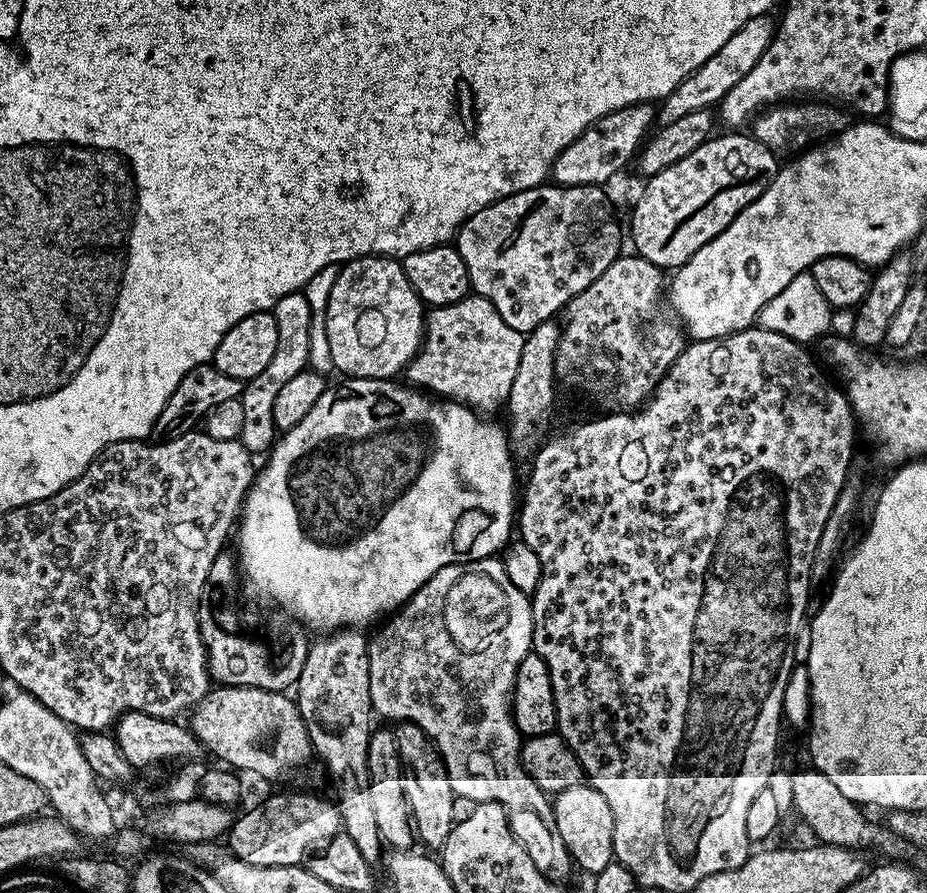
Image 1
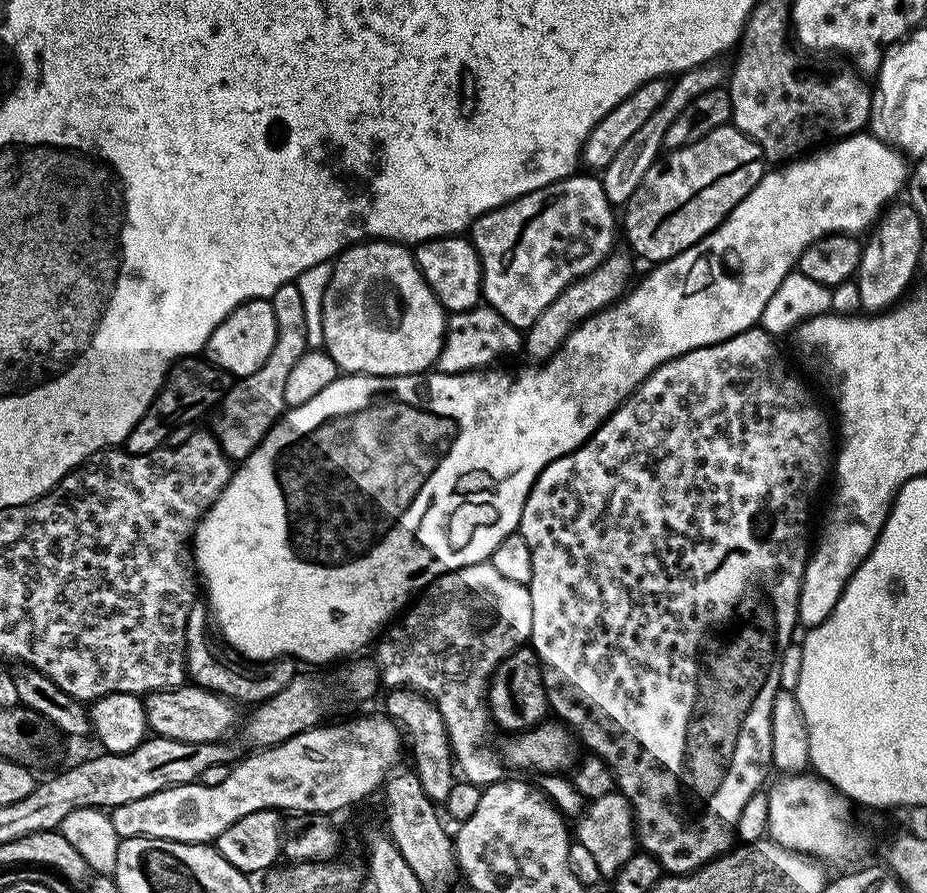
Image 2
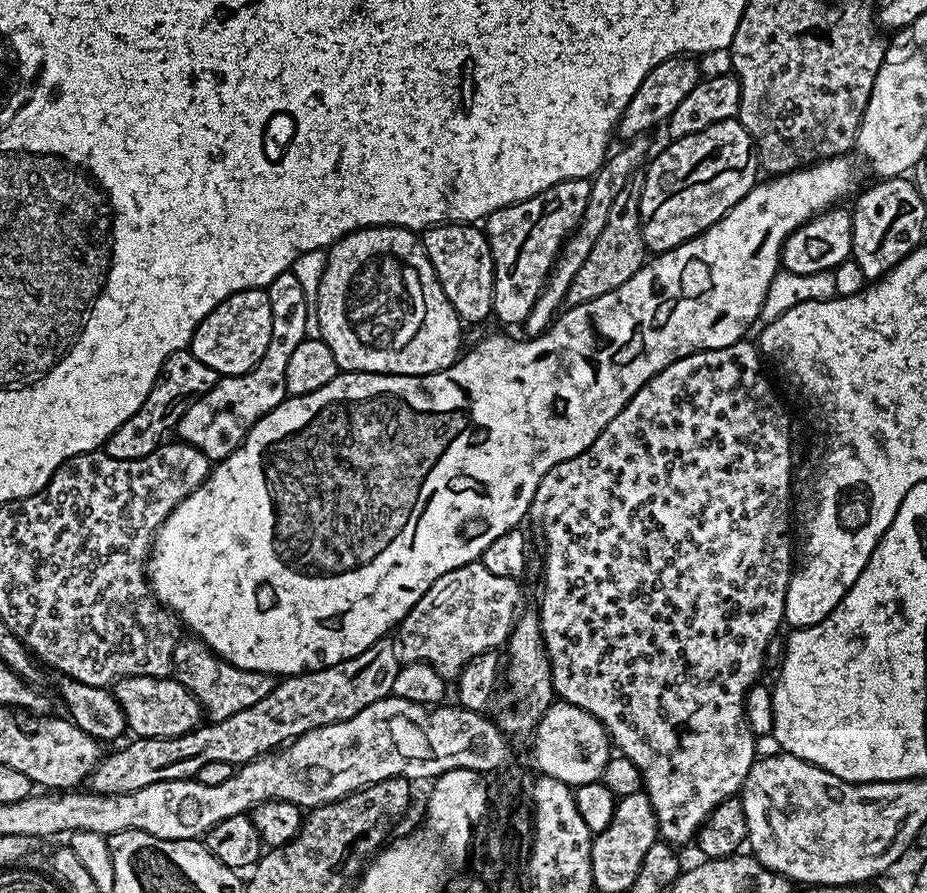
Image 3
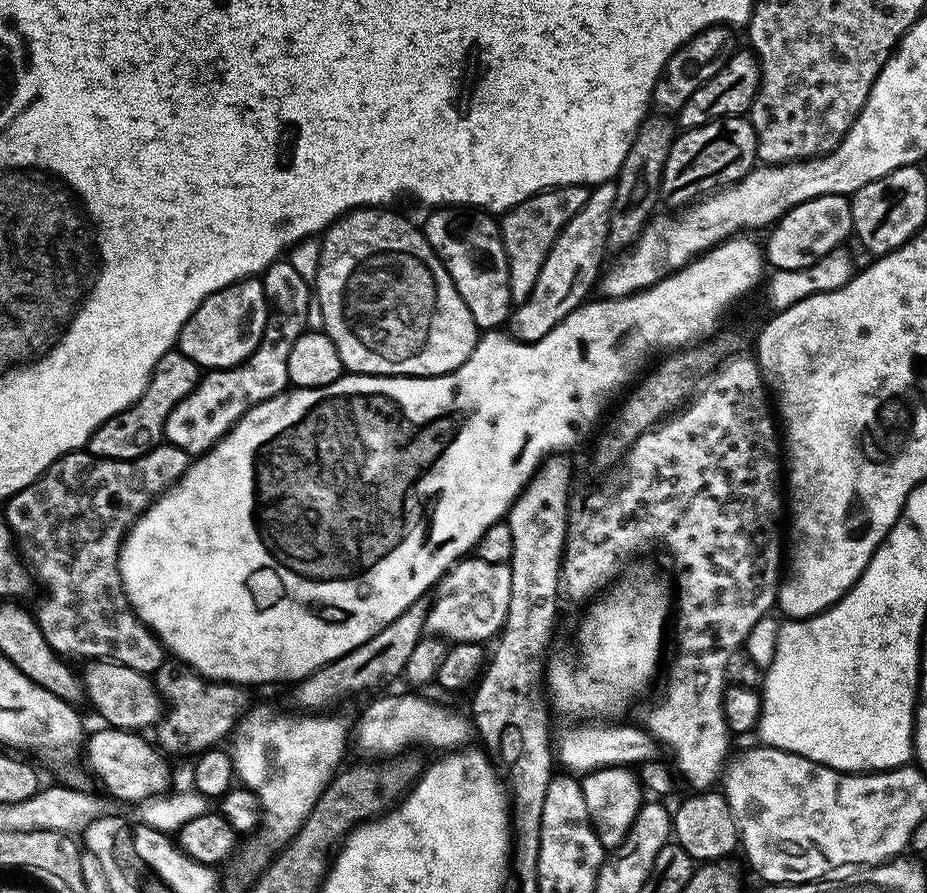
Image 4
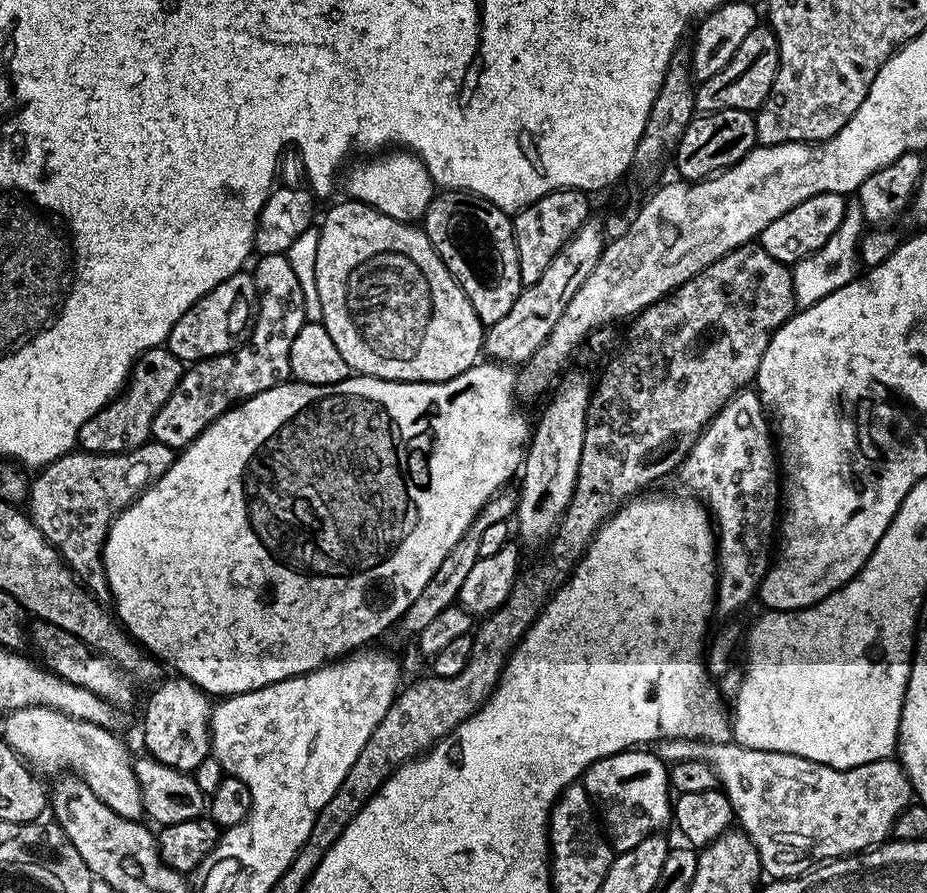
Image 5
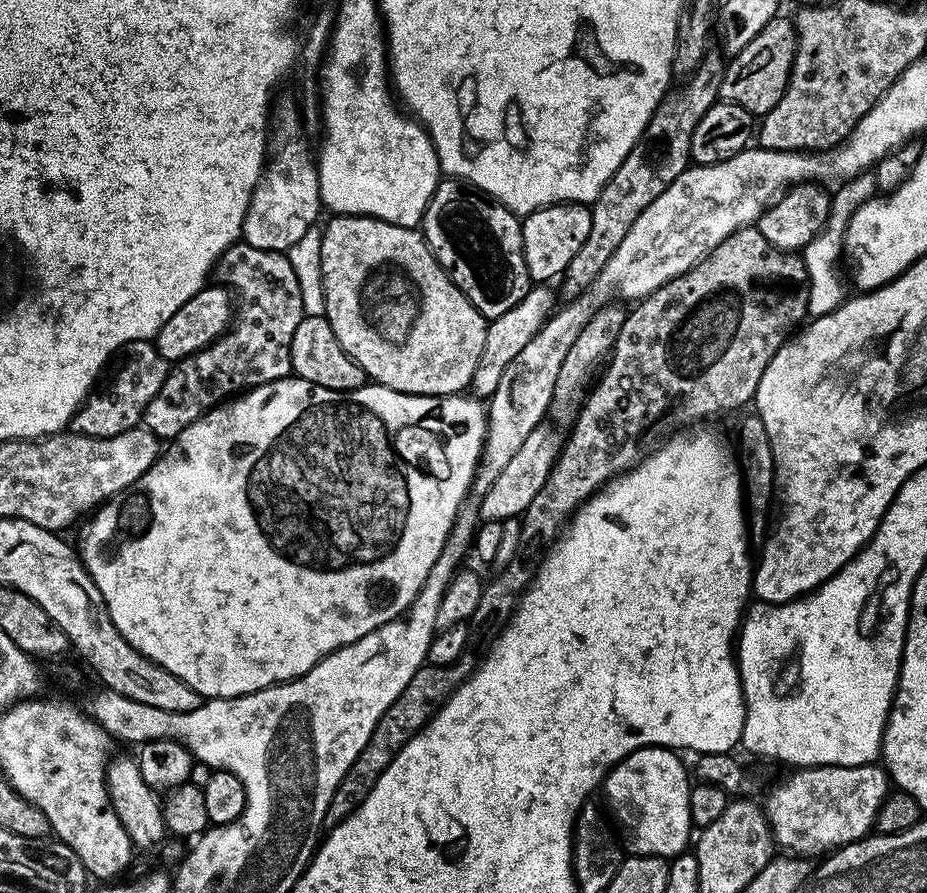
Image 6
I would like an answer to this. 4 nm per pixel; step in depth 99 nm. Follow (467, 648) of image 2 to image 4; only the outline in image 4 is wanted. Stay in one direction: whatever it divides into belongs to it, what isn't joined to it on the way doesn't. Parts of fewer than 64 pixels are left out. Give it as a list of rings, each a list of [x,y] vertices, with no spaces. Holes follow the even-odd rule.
[[[464,558],[452,565],[448,569],[446,575],[435,585],[434,593],[436,597],[431,597],[428,605],[428,617],[424,622],[427,635],[435,636],[445,642],[488,642],[499,633],[500,629],[504,627],[504,619],[508,613],[510,606],[510,570],[508,564],[495,564],[494,562],[482,562],[475,558]]]

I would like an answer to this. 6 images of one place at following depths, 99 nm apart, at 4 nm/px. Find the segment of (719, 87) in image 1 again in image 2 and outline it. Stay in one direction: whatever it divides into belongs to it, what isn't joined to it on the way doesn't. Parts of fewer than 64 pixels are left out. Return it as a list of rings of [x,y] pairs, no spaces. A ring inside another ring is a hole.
[[[709,62],[699,64],[697,68],[691,68],[688,72],[681,72],[671,81],[666,102],[662,102],[662,106],[658,106],[658,110],[654,110],[654,114],[650,114],[646,122],[642,122],[642,126],[631,138],[626,138],[622,150],[614,154],[614,162],[610,162],[610,166],[602,170],[606,198],[612,205],[623,205],[632,197],[634,190],[638,190],[638,182],[646,178],[646,170],[650,170],[650,166],[654,166],[654,162],[660,159],[664,148],[664,135],[667,128],[673,124],[674,118],[678,118],[678,114],[682,114],[682,110],[686,110],[686,106],[690,106],[690,102],[694,102],[698,94],[706,94],[721,87],[725,80],[726,68],[723,68],[720,62]]]

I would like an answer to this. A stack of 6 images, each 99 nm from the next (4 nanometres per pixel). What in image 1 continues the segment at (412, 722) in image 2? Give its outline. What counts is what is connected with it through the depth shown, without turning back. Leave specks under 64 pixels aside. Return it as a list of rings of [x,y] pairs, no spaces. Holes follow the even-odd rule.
[[[400,722],[395,725],[394,731],[398,742],[400,763],[404,765],[404,789],[406,790],[406,802],[410,806],[412,815],[415,839],[419,843],[421,840],[425,844],[423,845],[425,849],[443,849],[446,838],[457,821],[454,814],[456,796],[452,792],[450,778],[446,774],[446,766],[440,755],[437,754],[436,747],[432,745],[432,739],[421,728],[407,722]]]

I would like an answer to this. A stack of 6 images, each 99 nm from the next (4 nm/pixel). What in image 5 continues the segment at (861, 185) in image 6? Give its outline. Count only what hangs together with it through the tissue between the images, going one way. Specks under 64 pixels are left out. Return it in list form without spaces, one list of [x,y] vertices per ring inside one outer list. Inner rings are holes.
[[[856,198],[849,199],[844,206],[842,226],[838,226],[838,230],[834,230],[834,234],[830,234],[826,246],[814,250],[814,254],[791,265],[794,294],[800,308],[809,308],[814,302],[822,302],[822,298],[826,298],[826,294],[834,294],[834,290],[842,290],[842,286],[846,286],[850,281],[856,279],[860,238],[865,235],[865,232],[866,221],[862,214],[860,201]]]

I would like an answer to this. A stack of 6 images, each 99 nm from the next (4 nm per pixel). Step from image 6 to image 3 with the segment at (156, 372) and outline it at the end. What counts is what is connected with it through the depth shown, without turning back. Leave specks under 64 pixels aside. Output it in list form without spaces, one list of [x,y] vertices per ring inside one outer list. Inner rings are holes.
[[[191,350],[175,352],[166,358],[146,402],[110,434],[110,438],[105,442],[103,451],[107,452],[110,458],[119,460],[141,460],[151,454],[155,448],[159,448],[165,443],[167,432],[171,433],[175,429],[177,422],[186,414],[186,410],[194,401],[201,400],[206,393],[210,391],[220,380],[220,375],[206,362],[198,362],[194,358]]]

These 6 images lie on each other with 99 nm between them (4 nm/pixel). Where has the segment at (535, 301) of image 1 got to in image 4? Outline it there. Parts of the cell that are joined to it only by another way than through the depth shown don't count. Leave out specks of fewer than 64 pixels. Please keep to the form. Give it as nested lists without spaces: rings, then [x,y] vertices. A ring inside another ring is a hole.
[[[562,184],[558,188],[547,188],[544,192],[526,198],[515,204],[499,217],[500,233],[508,259],[510,274],[510,294],[513,305],[523,302],[534,290],[534,282],[538,282],[538,270],[542,270],[542,262],[546,262],[546,254],[550,246],[554,246],[554,238],[560,231],[586,206],[589,189],[583,184]]]

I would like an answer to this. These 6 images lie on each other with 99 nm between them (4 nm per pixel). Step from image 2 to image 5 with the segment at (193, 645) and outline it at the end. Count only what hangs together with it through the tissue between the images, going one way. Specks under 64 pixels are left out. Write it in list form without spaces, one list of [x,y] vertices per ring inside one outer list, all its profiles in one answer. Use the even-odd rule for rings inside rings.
[[[172,674],[169,677],[153,687],[157,688],[144,708],[143,751],[174,770],[191,774],[210,755],[210,721],[214,704],[209,693],[184,676]]]

